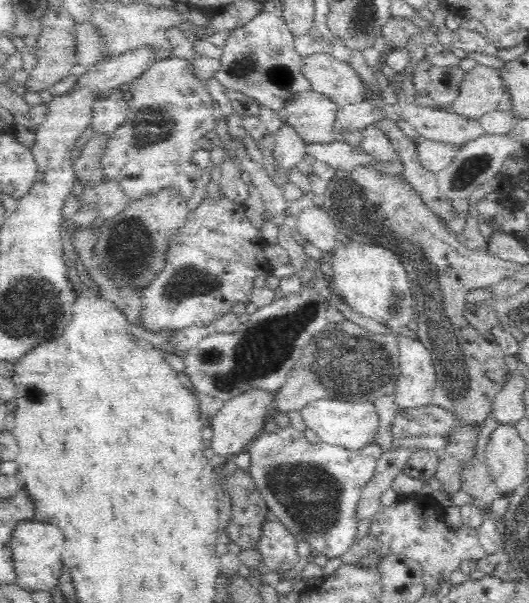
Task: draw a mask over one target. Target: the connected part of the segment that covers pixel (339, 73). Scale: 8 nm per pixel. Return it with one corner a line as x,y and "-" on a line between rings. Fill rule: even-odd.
317,53
303,58
302,72
309,79
312,89
325,94
338,106
361,103
367,99
367,86
363,78
349,63
335,59
331,54

